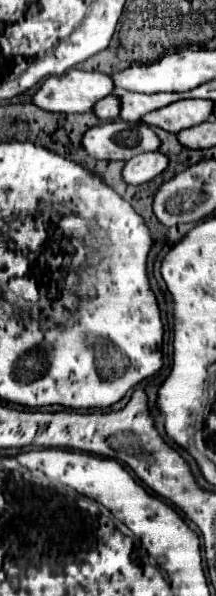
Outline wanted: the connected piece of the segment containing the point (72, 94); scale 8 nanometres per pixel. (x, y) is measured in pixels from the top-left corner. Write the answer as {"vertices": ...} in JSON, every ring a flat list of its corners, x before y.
{"vertices":[[70,69,62,77,48,77,34,95,34,103,56,113,86,113,112,91,114,81,110,75]]}

